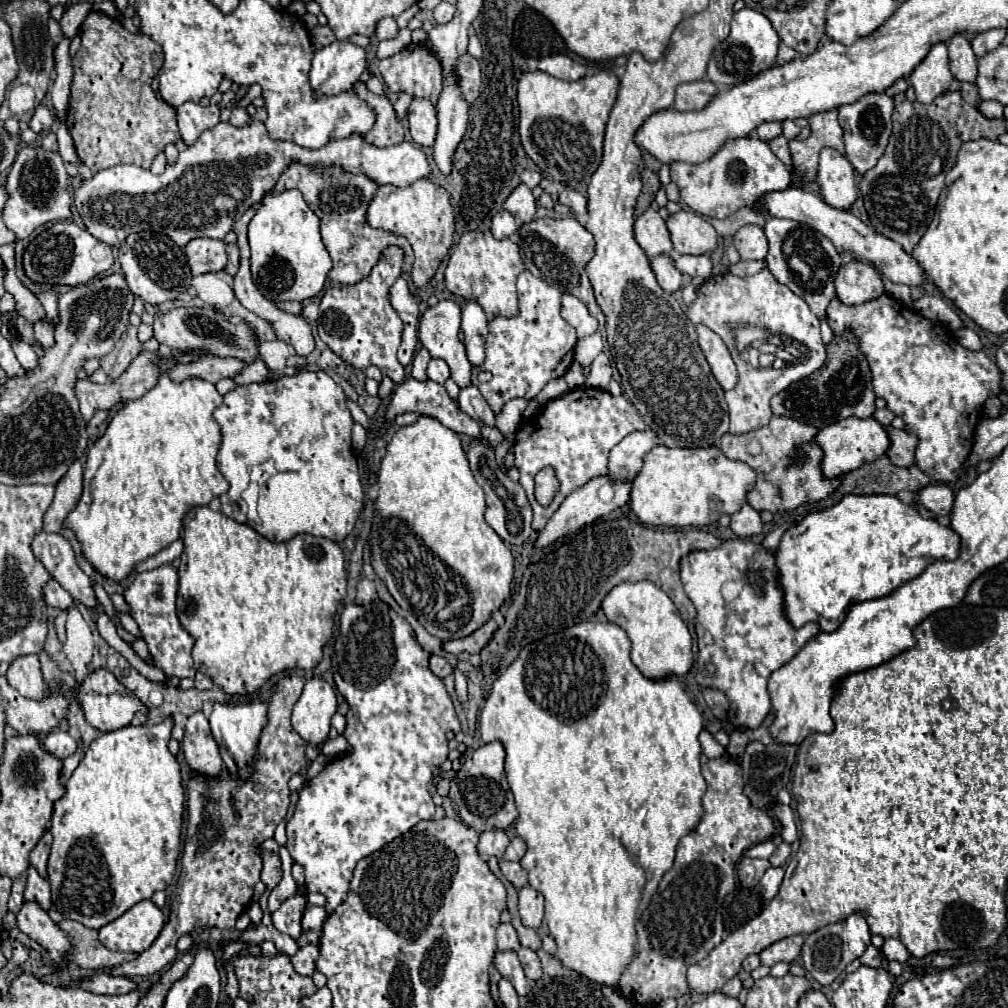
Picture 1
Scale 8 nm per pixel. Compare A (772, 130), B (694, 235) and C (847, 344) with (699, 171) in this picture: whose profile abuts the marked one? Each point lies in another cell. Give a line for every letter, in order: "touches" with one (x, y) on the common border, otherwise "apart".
A: touches (760, 138)
B: touches (695, 211)
C: apart

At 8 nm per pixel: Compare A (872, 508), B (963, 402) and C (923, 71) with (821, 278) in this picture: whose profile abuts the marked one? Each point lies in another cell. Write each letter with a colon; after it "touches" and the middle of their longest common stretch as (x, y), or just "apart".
A: apart
B: touches (827, 307)
C: apart

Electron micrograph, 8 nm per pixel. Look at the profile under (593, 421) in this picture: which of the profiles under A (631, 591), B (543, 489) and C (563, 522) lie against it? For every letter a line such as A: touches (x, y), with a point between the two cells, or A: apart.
A: apart
B: touches (534, 485)
C: touches (567, 496)

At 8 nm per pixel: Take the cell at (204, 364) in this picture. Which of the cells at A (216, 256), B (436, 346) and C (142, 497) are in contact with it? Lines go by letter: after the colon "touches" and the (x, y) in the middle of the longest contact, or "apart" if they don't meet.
A: apart
B: apart
C: touches (188, 378)

